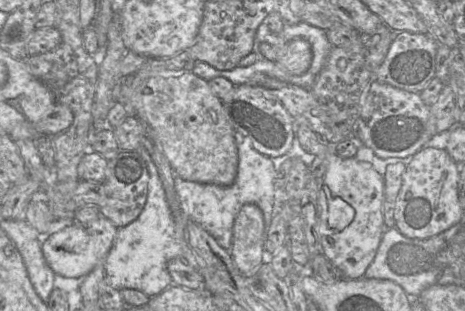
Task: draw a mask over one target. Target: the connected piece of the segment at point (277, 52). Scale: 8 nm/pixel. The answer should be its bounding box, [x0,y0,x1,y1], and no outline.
[260,39,312,75]

